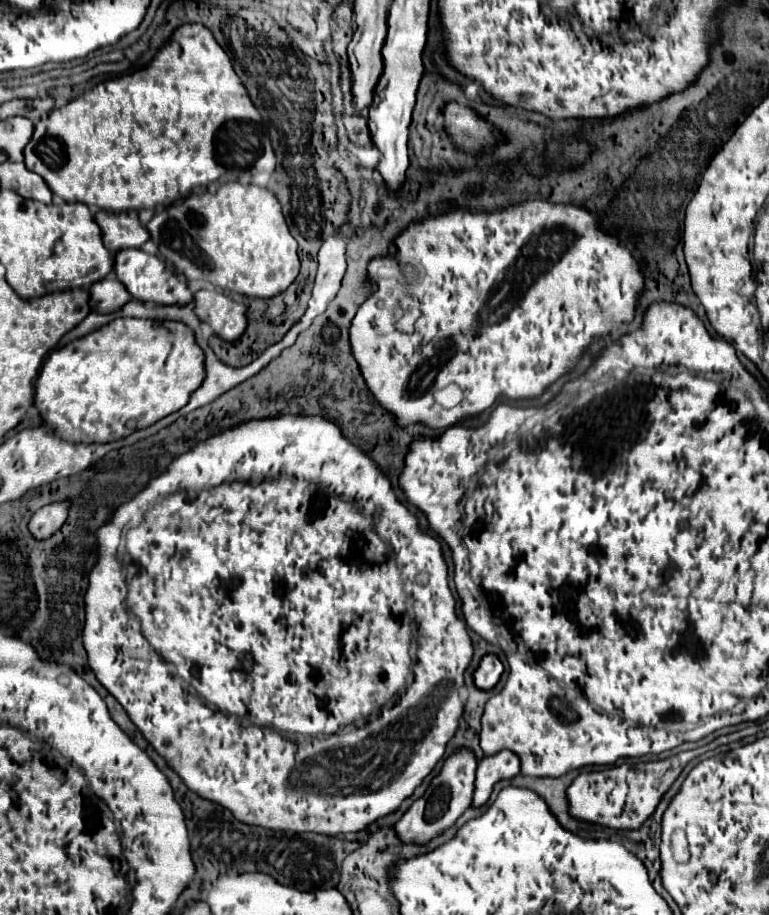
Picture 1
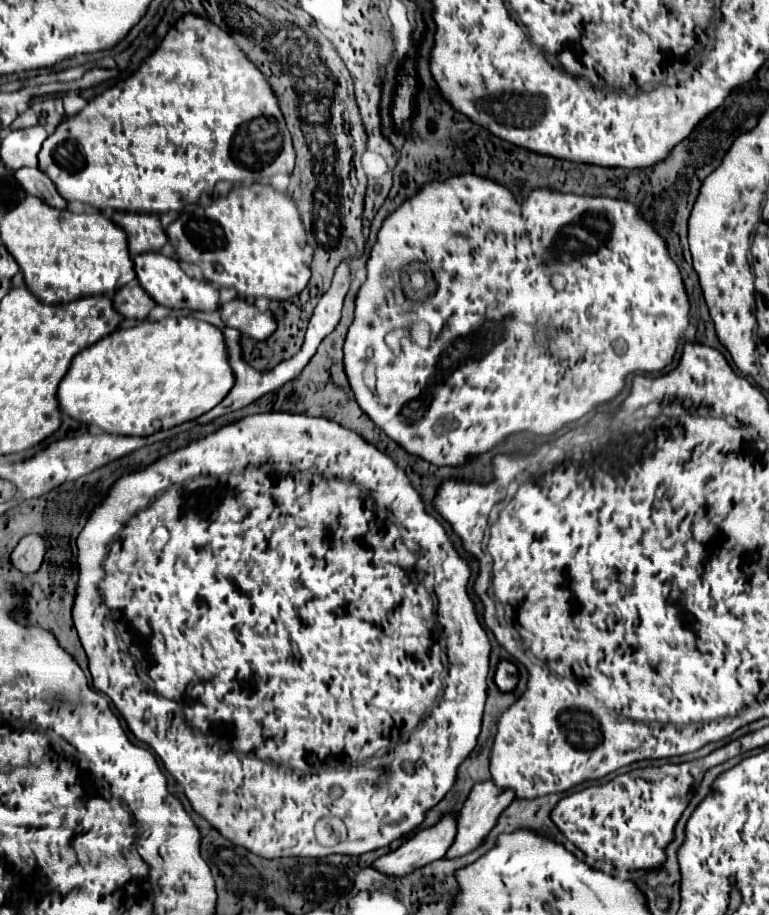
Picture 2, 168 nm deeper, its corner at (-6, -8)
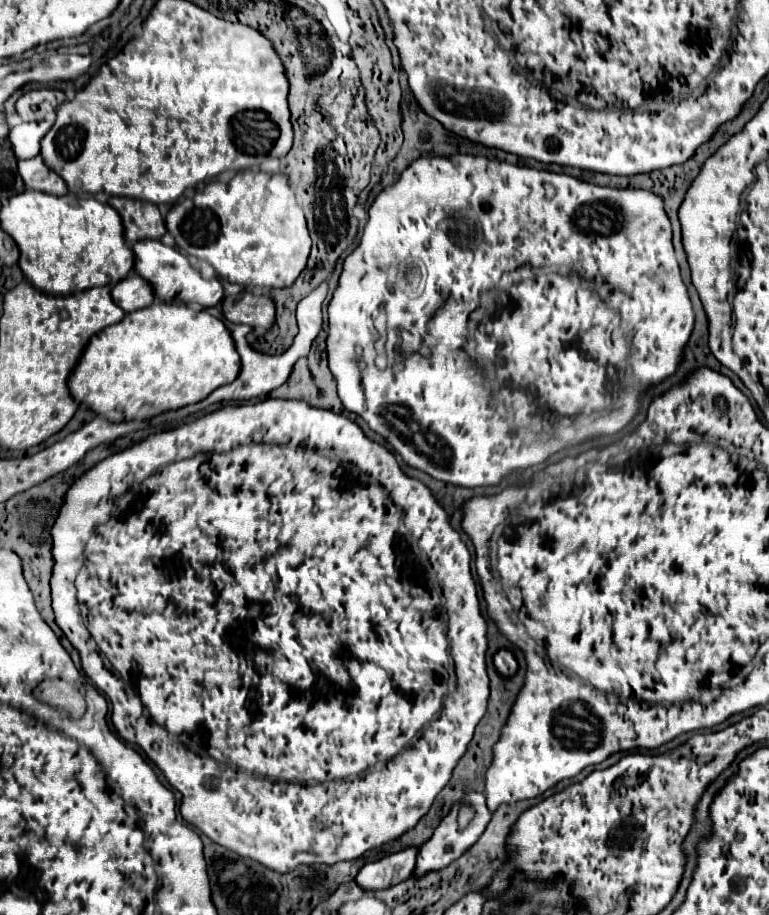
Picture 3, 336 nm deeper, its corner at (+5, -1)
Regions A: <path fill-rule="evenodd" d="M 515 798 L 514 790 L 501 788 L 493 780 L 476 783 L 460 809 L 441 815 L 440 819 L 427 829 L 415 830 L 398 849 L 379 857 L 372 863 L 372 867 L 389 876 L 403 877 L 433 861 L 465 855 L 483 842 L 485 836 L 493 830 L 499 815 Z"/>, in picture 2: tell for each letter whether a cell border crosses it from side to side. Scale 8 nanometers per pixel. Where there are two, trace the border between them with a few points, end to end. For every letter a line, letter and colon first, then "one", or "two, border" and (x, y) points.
A: two, border (460, 809), (456, 821), (456, 834), (446, 851), (446, 857)

